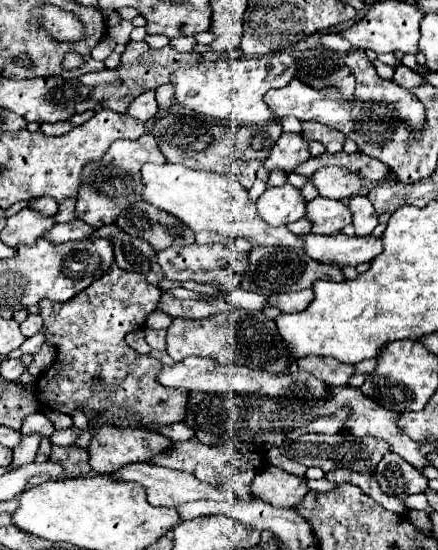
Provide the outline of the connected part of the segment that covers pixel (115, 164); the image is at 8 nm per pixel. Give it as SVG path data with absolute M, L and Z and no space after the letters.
M151 134L141 136L141 140L115 140L101 160L87 164L85 172L81 172L81 188L77 194L77 216L91 226L99 226L99 222L113 224L121 214L121 210L141 200L143 194L141 166L145 162L165 162L165 156L161 156L157 142L153 140Z

